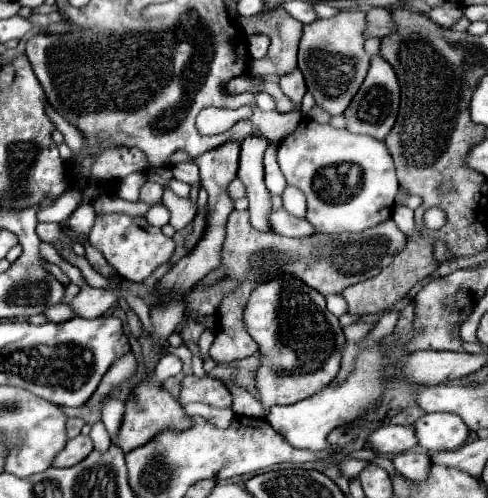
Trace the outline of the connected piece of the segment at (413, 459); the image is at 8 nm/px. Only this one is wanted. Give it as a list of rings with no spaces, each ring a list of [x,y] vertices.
[[[408,451],[408,453],[396,455],[394,467],[396,467],[396,471],[402,473],[404,477],[414,479],[414,481],[420,481],[420,479],[426,479],[426,477],[428,477],[428,471],[430,471],[430,459],[428,459],[426,453],[414,453],[414,451]]]

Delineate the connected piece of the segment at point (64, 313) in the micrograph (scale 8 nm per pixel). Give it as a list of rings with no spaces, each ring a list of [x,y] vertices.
[[[60,303],[60,305],[52,305],[50,309],[44,309],[44,313],[42,313],[42,315],[44,315],[44,317],[48,317],[48,321],[54,321],[54,323],[68,321],[68,319],[76,317],[76,315],[72,313],[72,309],[70,309],[68,305],[64,305],[64,303]]]

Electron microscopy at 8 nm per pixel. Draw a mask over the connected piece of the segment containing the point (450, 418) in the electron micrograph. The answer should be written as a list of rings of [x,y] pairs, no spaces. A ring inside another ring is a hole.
[[[426,413],[416,421],[414,429],[418,445],[428,451],[454,451],[470,437],[470,429],[454,413]]]

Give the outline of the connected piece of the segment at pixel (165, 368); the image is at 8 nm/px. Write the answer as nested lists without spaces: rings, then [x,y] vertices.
[[[162,357],[154,371],[154,383],[164,383],[168,377],[174,377],[182,371],[182,361],[178,357]]]

